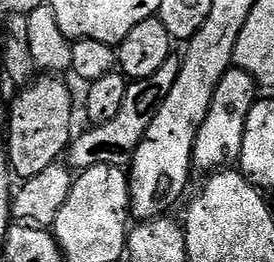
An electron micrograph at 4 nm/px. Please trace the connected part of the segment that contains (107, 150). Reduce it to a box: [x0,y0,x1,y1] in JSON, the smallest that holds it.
[65,57,180,172]

